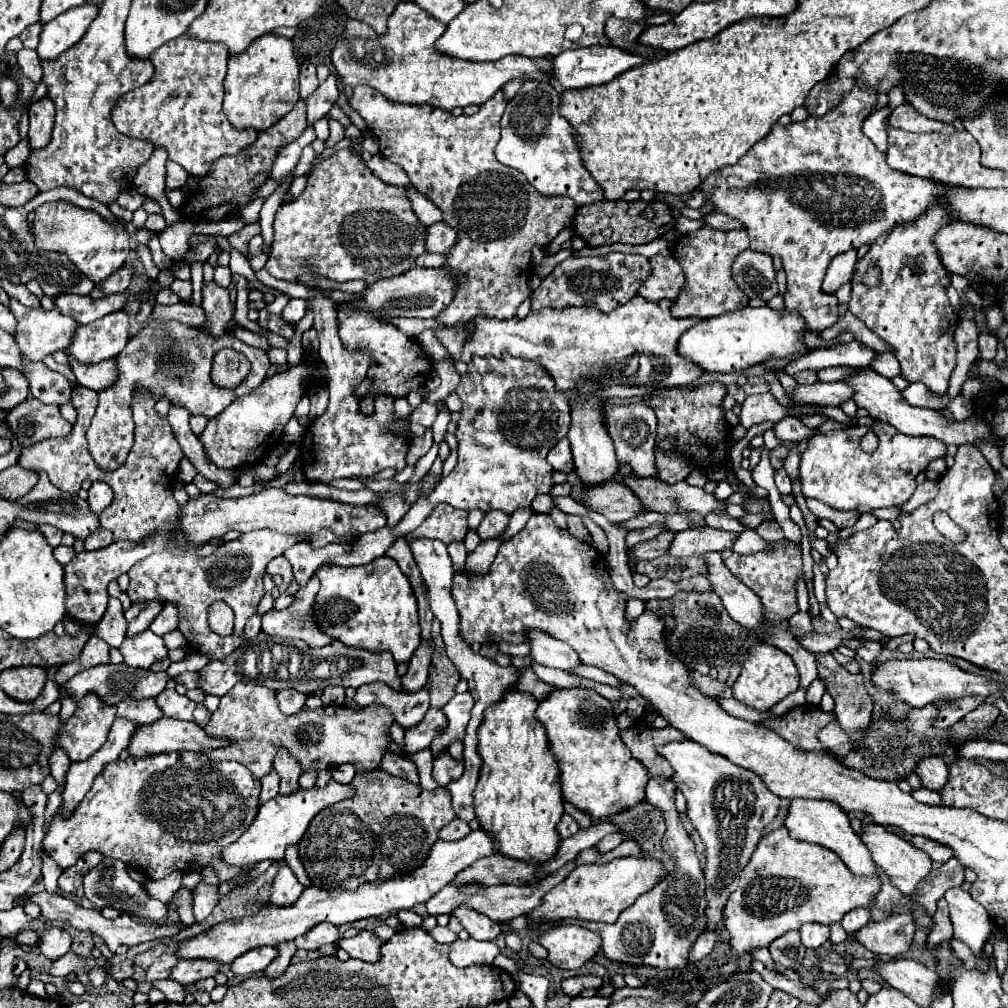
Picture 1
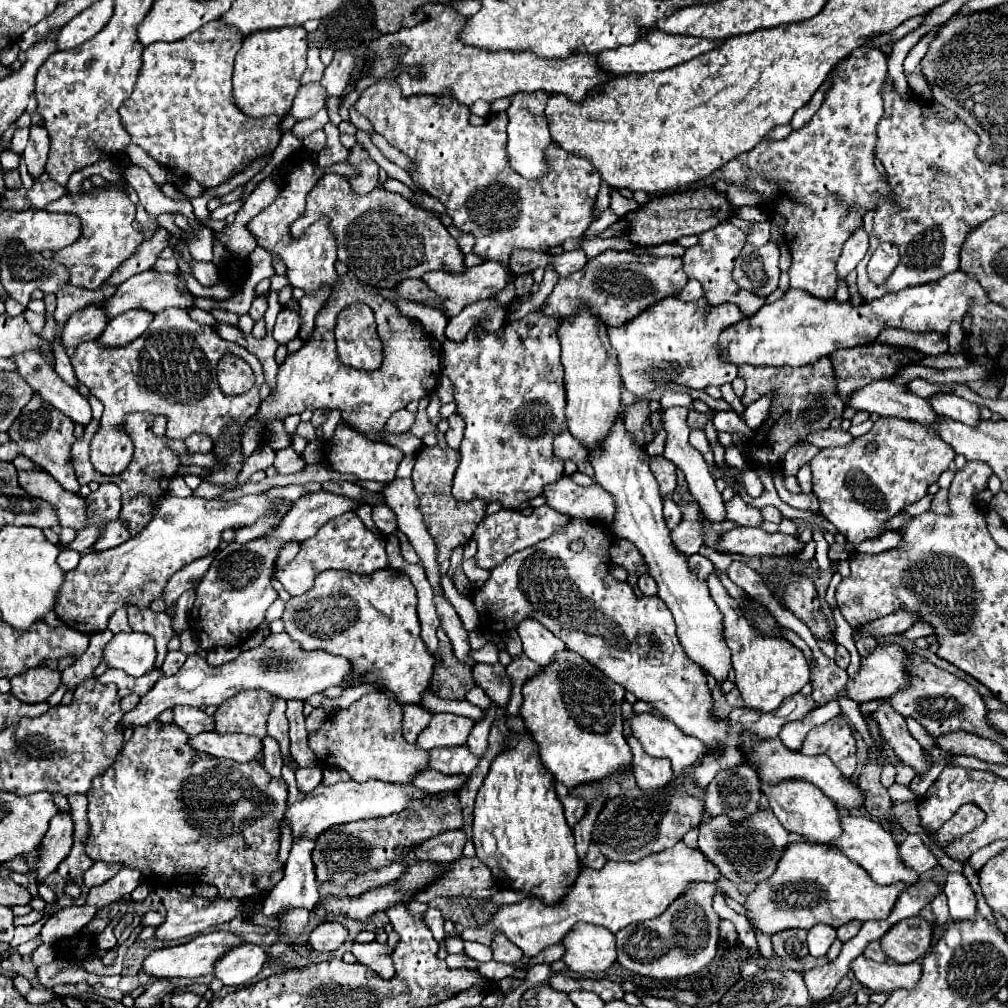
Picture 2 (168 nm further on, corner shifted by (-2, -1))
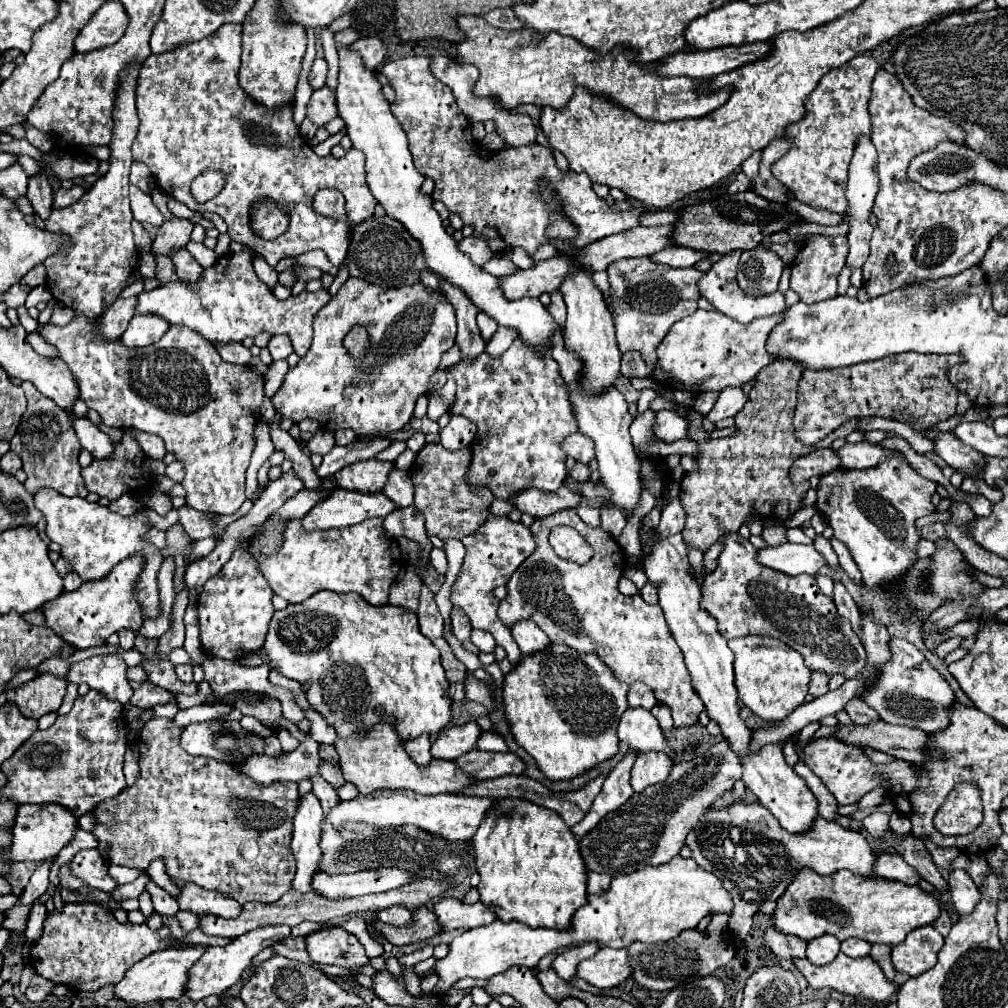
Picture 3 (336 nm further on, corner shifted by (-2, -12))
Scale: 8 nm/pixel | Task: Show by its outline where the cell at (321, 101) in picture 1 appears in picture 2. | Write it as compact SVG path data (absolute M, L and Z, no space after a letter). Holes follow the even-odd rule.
M349 49L335 51L335 57L331 65L325 69L325 75L321 79L321 85L327 89L327 95L341 97L351 79L353 69L355 69L355 53Z

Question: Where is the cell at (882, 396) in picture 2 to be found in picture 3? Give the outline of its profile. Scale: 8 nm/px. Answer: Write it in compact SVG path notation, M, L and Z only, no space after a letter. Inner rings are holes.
M937 432L937 436L933 438L933 444L935 444L935 452L949 466L961 468L973 478L977 476L975 470L979 470L979 466L983 466L983 454L979 454L971 446L965 446L963 442L959 442L959 438L955 438L953 432Z

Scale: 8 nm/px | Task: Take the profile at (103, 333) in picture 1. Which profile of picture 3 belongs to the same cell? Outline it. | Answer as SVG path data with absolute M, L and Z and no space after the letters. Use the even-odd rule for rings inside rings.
M153 314L147 316L133 316L127 330L119 338L125 346L135 348L135 346L149 346L155 344L165 332L169 324L163 318L157 318Z

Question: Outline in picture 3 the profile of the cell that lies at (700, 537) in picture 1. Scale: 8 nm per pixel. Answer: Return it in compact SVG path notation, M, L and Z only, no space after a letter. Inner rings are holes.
M781 544L781 546L765 546L757 550L755 560L763 566L779 570L789 576L799 574L817 574L821 566L825 566L823 556L813 548L813 544Z

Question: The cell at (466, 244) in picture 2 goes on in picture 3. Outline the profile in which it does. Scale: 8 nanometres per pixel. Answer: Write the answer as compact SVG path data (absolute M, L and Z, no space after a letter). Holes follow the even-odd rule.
M469 236L469 238L459 240L459 250L463 250L463 254L467 254L467 256L471 258L471 262L475 262L475 266L481 266L481 264L485 264L489 258L495 256L495 254L489 250L487 242L481 240L481 238L475 238L475 236Z

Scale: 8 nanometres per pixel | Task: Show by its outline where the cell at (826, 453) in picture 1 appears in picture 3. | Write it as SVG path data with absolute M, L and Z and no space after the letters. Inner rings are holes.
M899 452L867 470L835 468L823 474L815 508L827 518L833 536L849 548L863 574L865 586L877 590L901 578L917 560L915 544L921 536L915 530L915 520L935 512L931 498L937 494L937 486L937 482L923 478L911 468Z

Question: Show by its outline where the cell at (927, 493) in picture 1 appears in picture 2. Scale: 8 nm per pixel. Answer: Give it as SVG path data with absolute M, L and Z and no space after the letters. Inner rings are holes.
M939 489L939 493L933 497L933 505L931 511L937 515L949 515L949 503L947 503L949 491L947 489Z

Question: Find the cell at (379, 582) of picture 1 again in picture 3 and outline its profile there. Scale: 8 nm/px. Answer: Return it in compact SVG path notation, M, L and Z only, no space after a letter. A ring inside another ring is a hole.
M319 592L313 594L311 598L307 598L307 602L301 604L289 604L285 610L279 610L273 614L271 624L269 624L269 634L265 638L265 650L269 656L269 666L277 666L283 676L297 680L297 682L309 682L311 688L307 692L307 700L311 702L311 706L337 730L337 734L341 738L347 738L353 732L363 732L369 730L373 724L377 724L379 720L383 720L385 716L395 716L395 728L399 738L403 740L411 740L417 738L421 734L437 734L445 724L449 724L451 720L451 700L449 700L449 682L445 678L443 666L439 662L439 650L431 644L431 640L427 640L421 632L419 632L419 624L417 624L417 614L413 610L401 608L401 606L371 606L369 602L365 602L363 598L359 598L359 594L349 592L349 594L339 594L339 592Z

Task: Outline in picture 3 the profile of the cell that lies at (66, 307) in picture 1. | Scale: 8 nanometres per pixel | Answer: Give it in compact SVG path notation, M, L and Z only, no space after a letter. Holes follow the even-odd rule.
M251 252L225 254L213 268L203 272L197 284L185 284L181 280L171 284L161 284L151 292L141 292L137 296L135 314L155 314L171 324L183 324L199 332L209 342L241 342L243 338L255 338L261 330L269 334L291 336L293 350L299 356L311 346L313 340L313 316L331 300L329 292L301 292L287 300L277 300L273 292L257 278L251 264Z

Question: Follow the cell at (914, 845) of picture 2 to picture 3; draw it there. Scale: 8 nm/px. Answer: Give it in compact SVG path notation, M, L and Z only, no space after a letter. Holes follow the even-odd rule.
M881 854L877 860L877 876L887 880L897 880L907 886L919 884L919 874L913 866L909 866L899 854Z

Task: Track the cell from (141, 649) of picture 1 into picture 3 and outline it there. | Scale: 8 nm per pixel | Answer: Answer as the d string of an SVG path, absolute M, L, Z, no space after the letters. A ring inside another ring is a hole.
M105 654L105 656L93 656L83 662L77 662L71 666L67 680L75 684L89 684L93 690L103 692L111 700L119 700L121 704L127 704L133 690L127 680L129 666L123 662L121 654Z

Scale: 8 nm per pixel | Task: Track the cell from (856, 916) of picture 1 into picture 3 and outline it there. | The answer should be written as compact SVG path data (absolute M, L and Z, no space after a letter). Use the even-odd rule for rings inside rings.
M849 938L849 940L843 940L841 942L841 952L847 954L847 956L853 956L853 958L867 956L869 950L871 950L871 944L869 942L863 942L859 938Z

